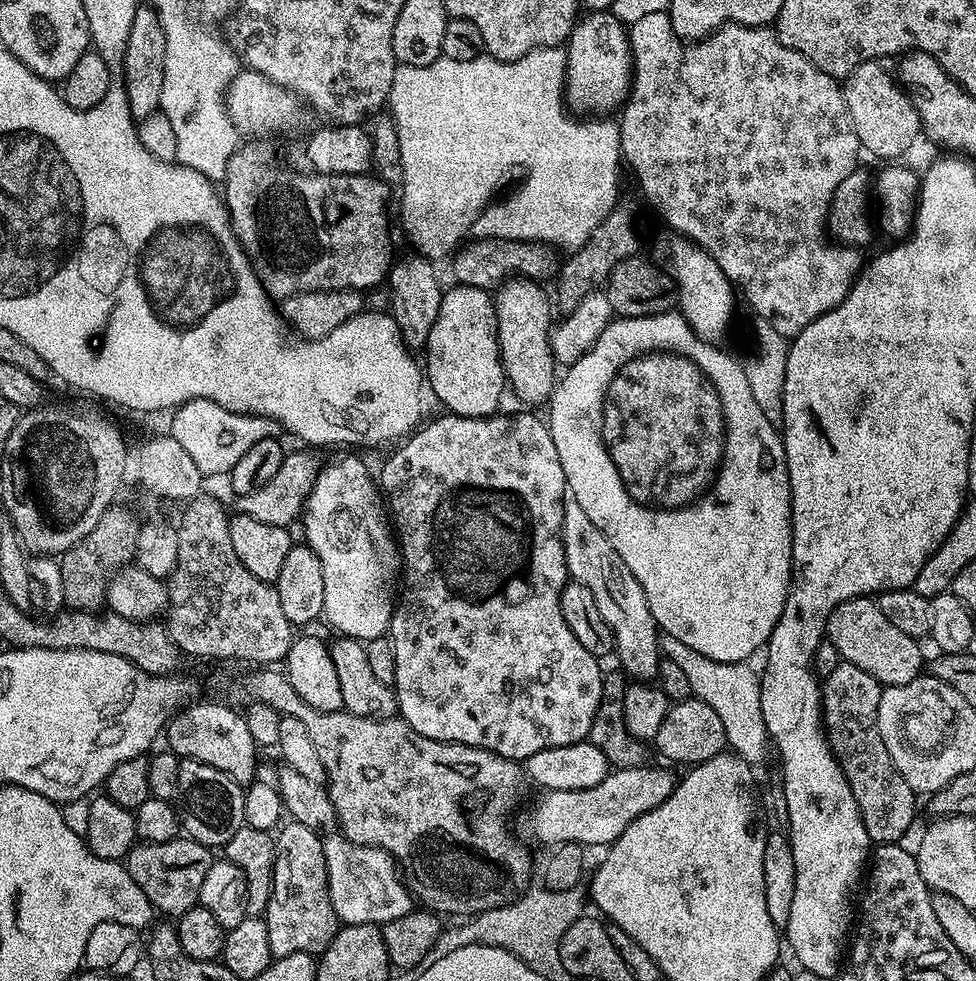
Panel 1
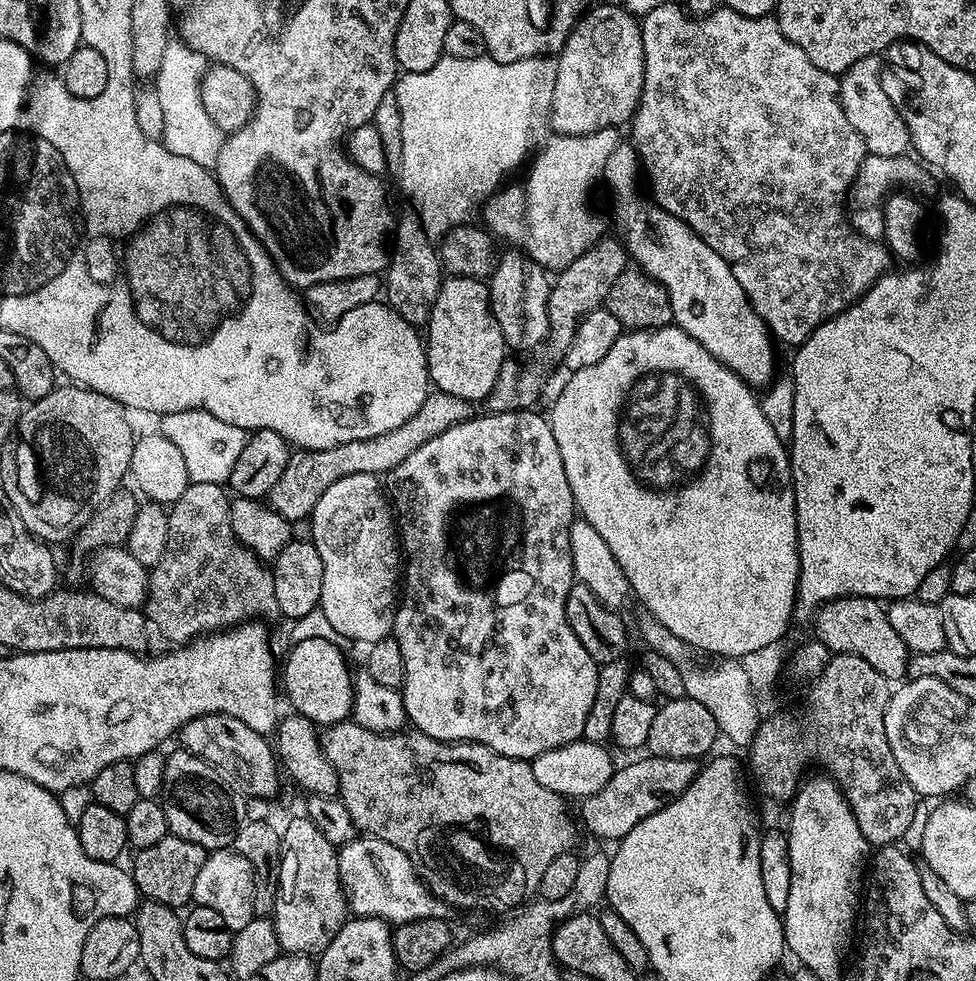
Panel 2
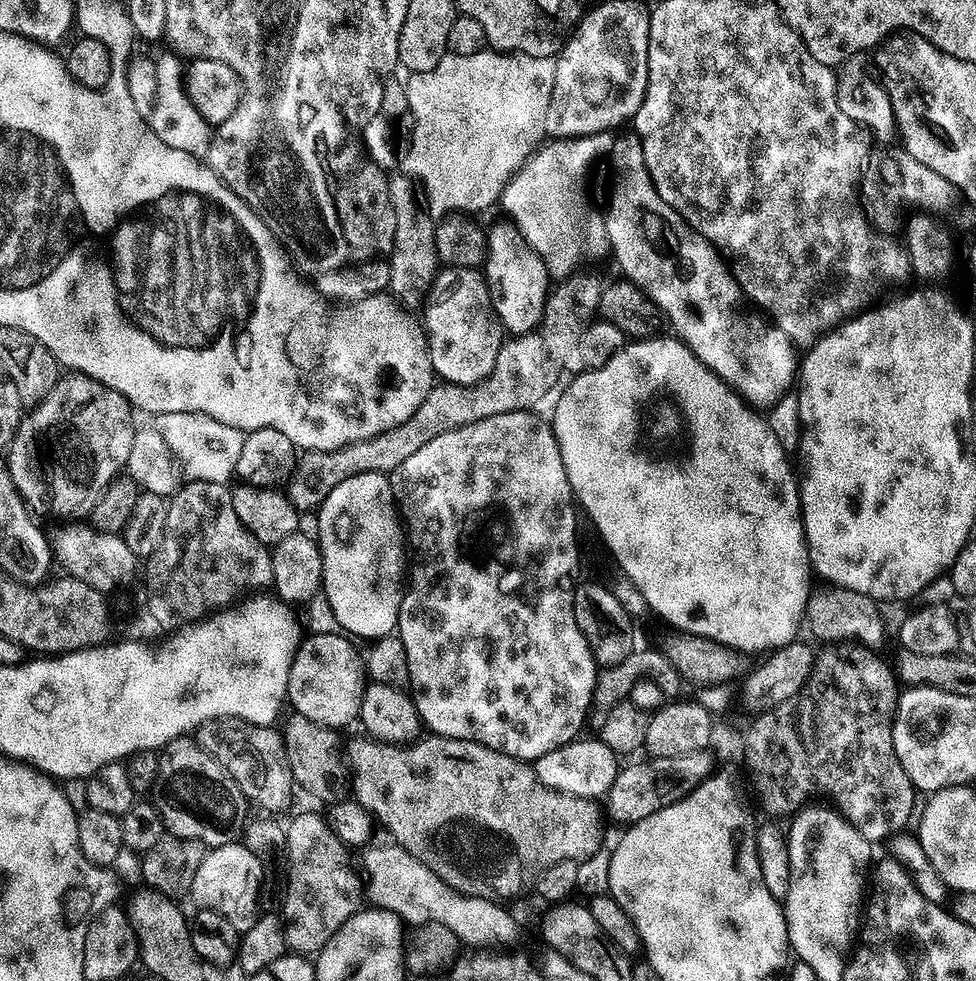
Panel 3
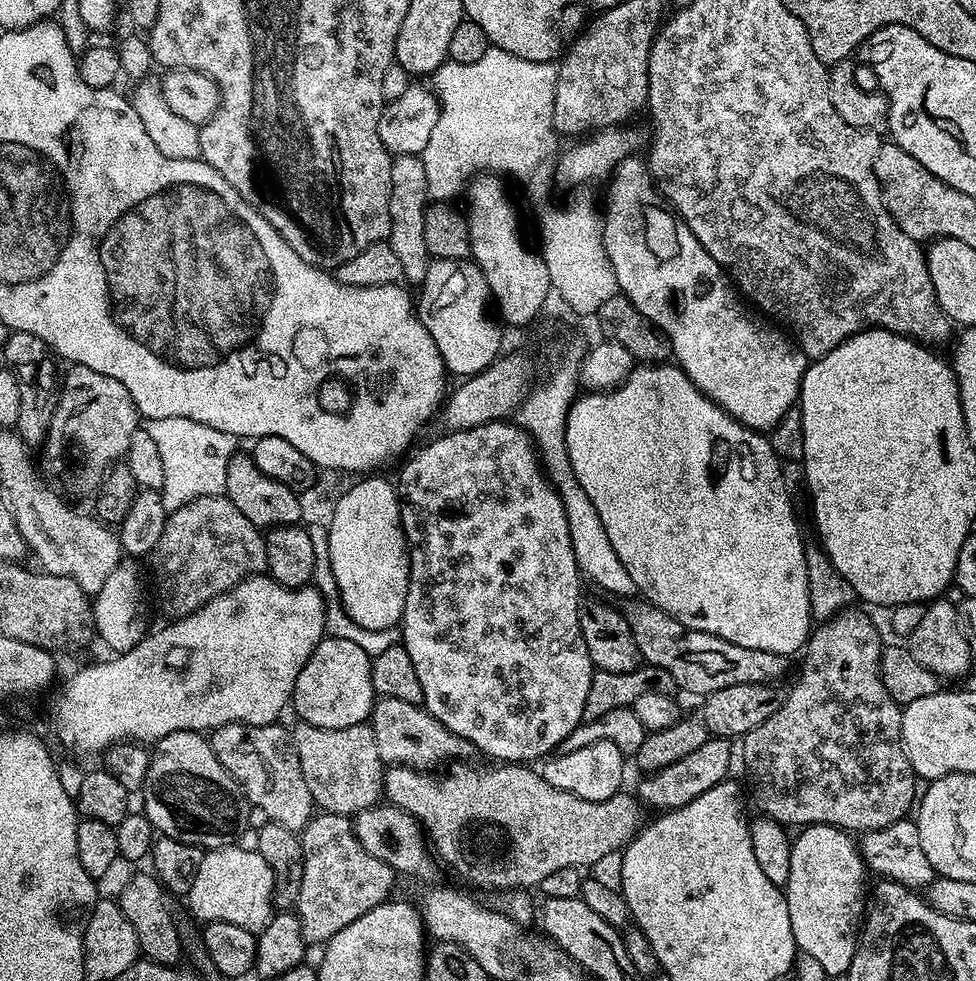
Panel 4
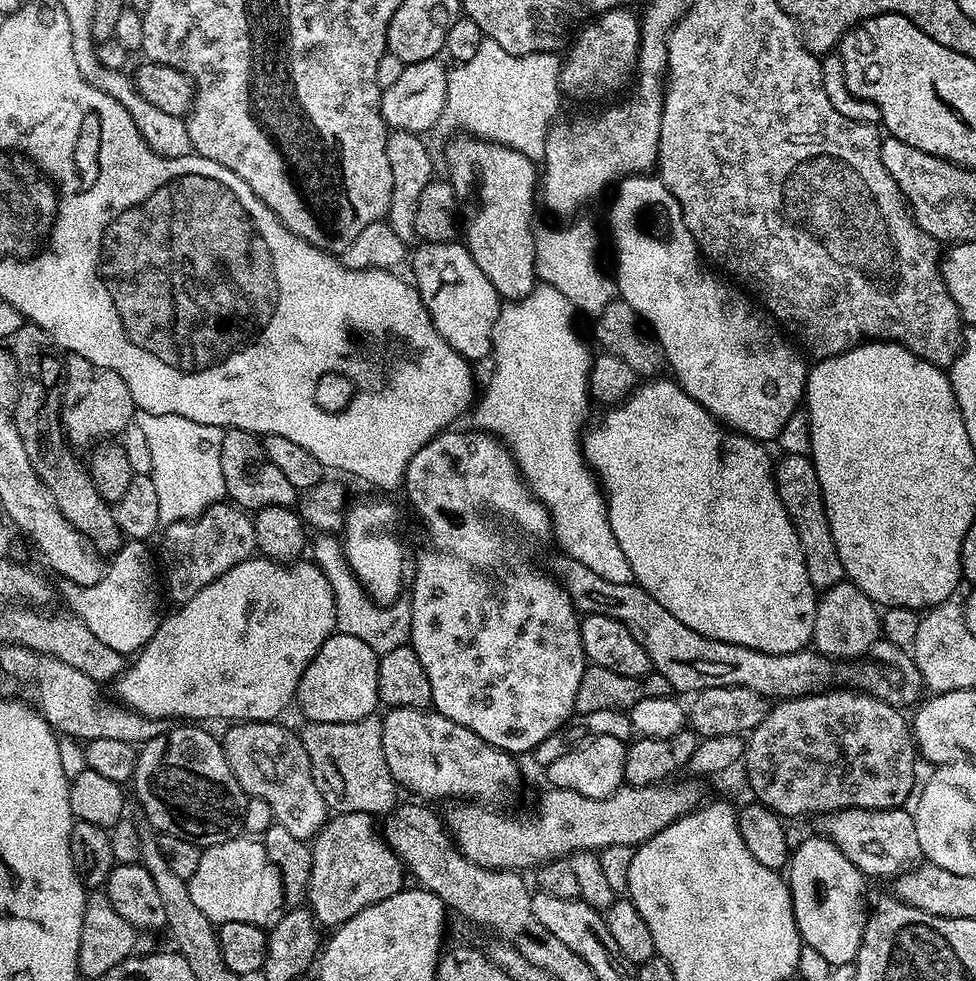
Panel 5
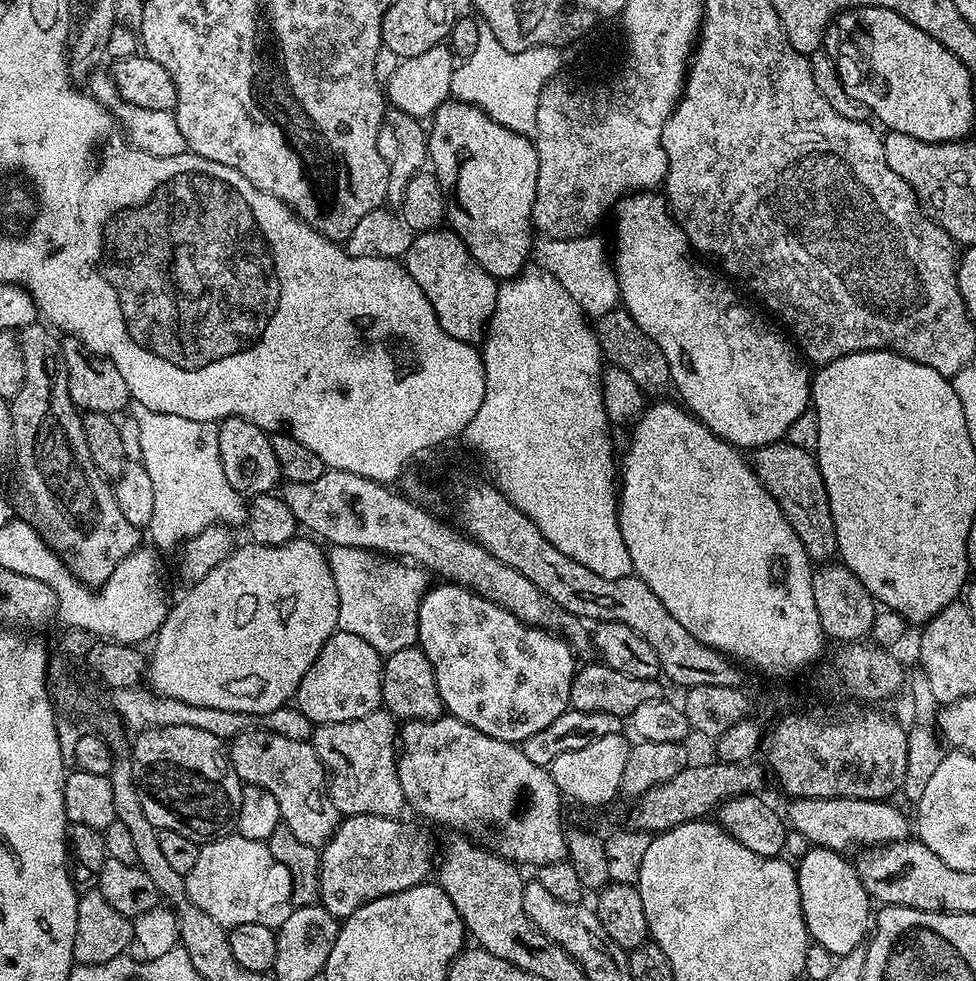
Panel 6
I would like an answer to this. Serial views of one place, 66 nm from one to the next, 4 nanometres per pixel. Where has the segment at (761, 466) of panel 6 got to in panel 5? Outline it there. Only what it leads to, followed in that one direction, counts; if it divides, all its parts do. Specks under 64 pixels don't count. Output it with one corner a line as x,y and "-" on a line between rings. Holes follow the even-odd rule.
781,455
779,459
774,464
776,493
782,506
786,506
786,514
798,534
802,558
806,562
806,574
810,578
812,587
823,590
839,584
845,579
844,567
838,558
838,548
834,546
818,474
814,470
812,461
808,456

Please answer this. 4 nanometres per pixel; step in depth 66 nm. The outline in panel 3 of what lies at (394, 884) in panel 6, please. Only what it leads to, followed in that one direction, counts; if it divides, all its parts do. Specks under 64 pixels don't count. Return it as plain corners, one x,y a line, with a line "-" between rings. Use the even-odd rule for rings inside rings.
300,812
292,821
287,821
286,831
288,889
284,892
282,911
284,936
293,953
315,954
354,913
361,911
366,900
366,884
348,857
350,848
323,815

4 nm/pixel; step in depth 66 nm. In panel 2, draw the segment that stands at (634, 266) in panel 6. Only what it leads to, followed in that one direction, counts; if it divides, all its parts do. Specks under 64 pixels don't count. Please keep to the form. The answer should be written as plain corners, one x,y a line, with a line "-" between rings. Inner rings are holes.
619,142
614,146
610,158
606,160
602,180
612,187
612,216
616,219
617,230
620,231
618,239
624,245
624,251
630,257
631,263
666,290
675,327
681,328
694,342
698,342
698,346
708,351
719,364
729,368
749,388
760,390
771,384
777,375
772,333
764,325
762,317
752,308
746,290
738,286
738,278
734,278
725,260
717,252
710,250
710,246
706,246
706,242
702,242
702,238
698,238
698,234
694,234
690,226
686,226
686,222
667,212
662,205
656,203
655,199
647,195
644,197
640,193
642,165
635,144

